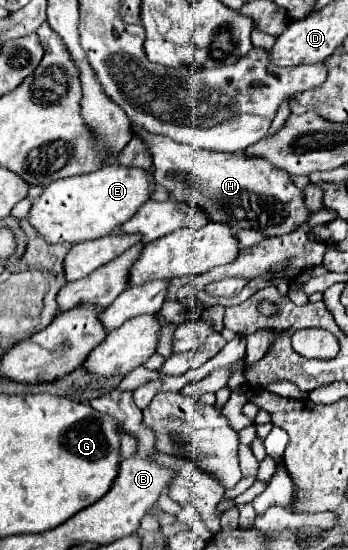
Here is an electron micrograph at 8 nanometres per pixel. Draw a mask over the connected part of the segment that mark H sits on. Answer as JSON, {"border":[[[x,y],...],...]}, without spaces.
{"border":[[[133,127],[133,129],[135,129],[135,133],[143,135],[145,143],[149,145],[149,149],[153,153],[155,183],[163,185],[171,193],[173,199],[185,201],[189,205],[199,205],[203,211],[207,211],[211,221],[221,221],[221,223],[227,223],[231,227],[241,227],[241,229],[263,231],[269,237],[287,235],[307,221],[309,211],[303,205],[301,189],[297,189],[291,183],[291,177],[287,173],[283,173],[281,169],[275,169],[267,161],[249,159],[243,153],[215,153],[215,151],[205,151],[205,149],[193,149],[191,145],[177,143],[169,137],[153,135],[153,133],[147,133],[139,127]]]}

